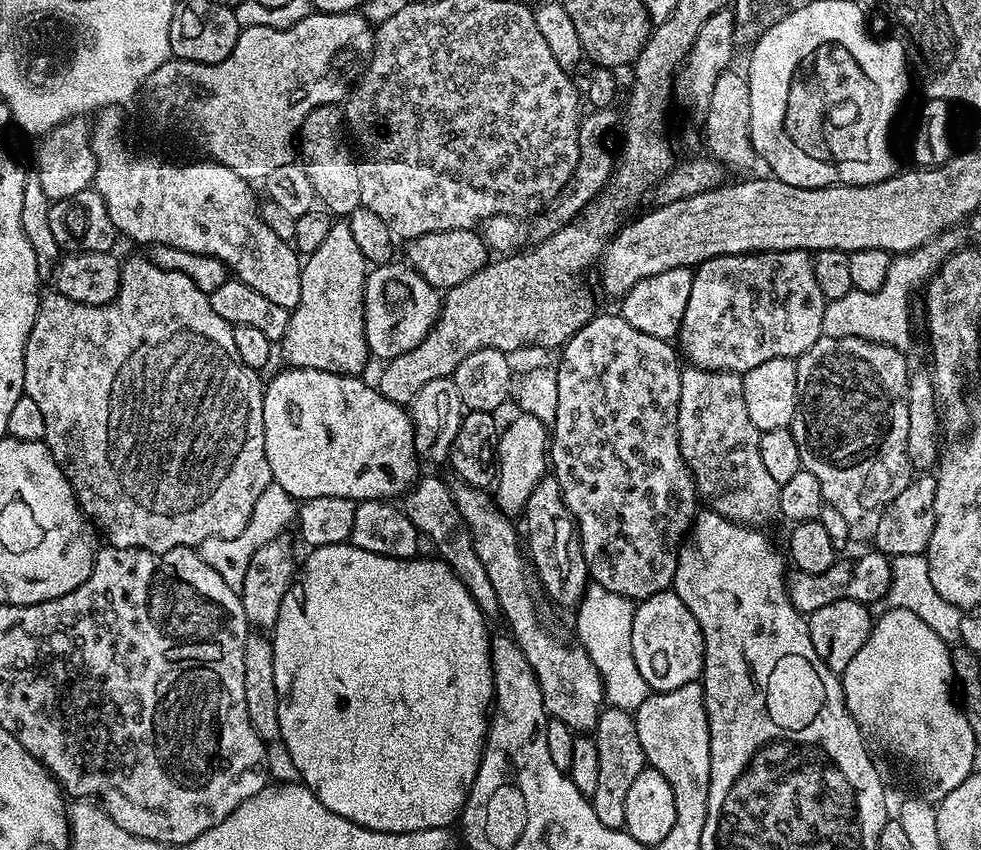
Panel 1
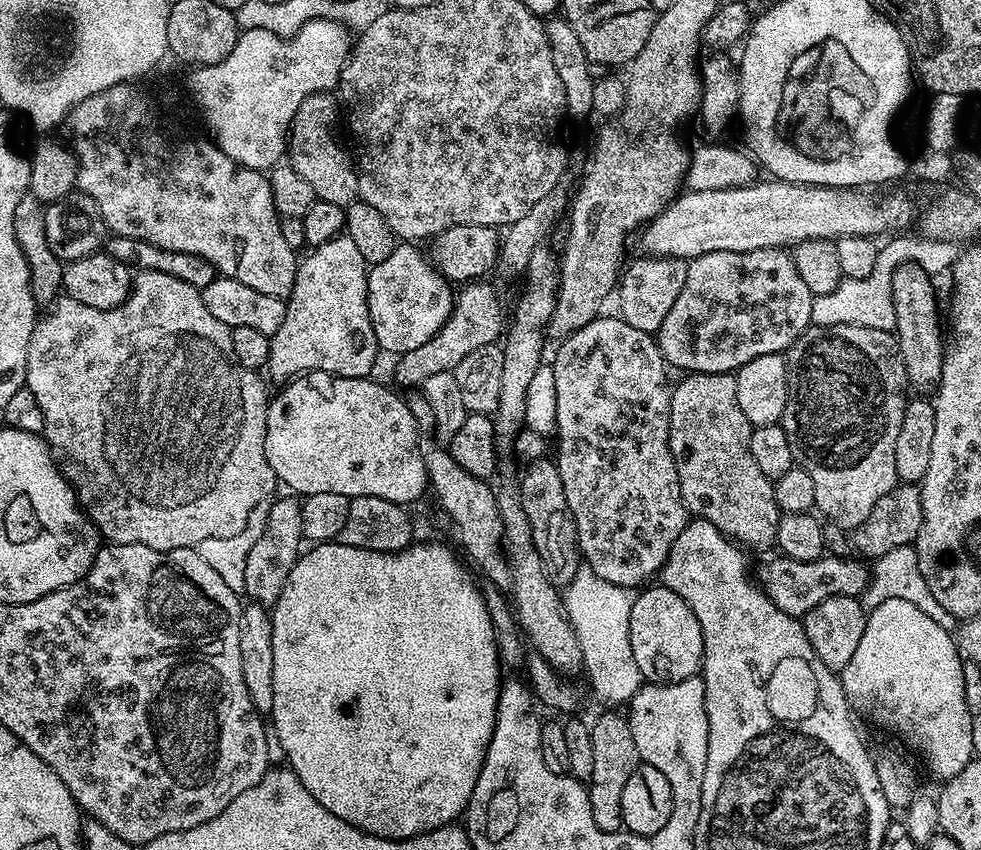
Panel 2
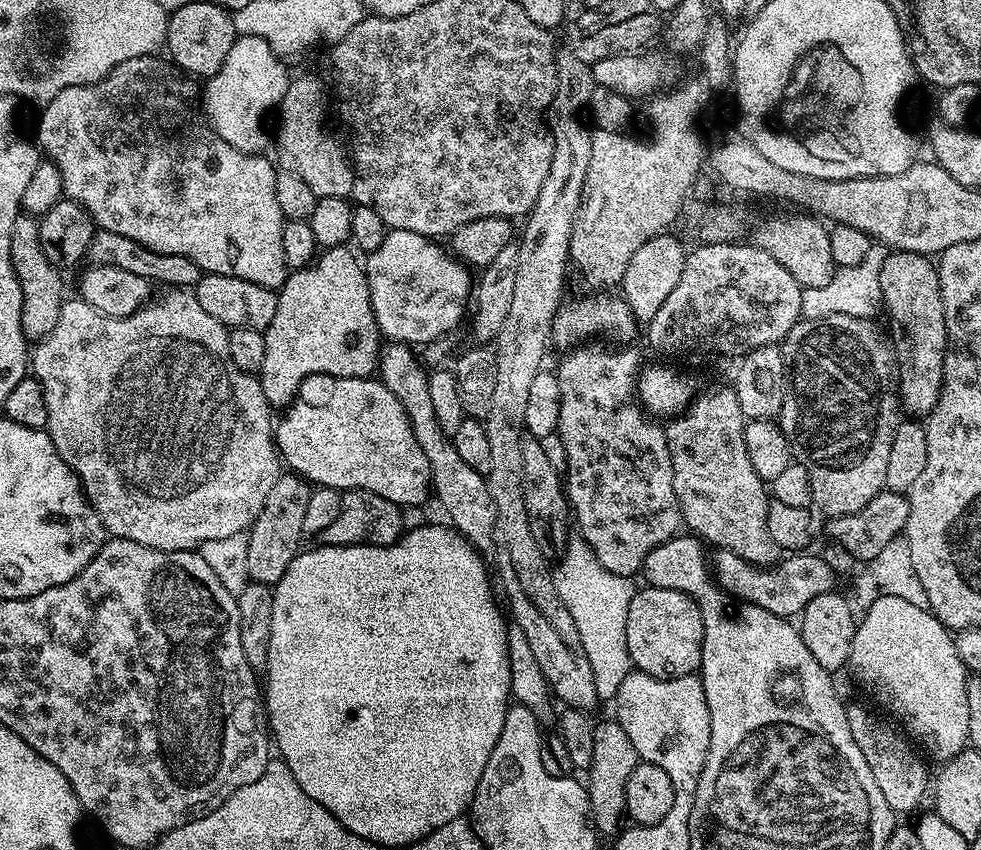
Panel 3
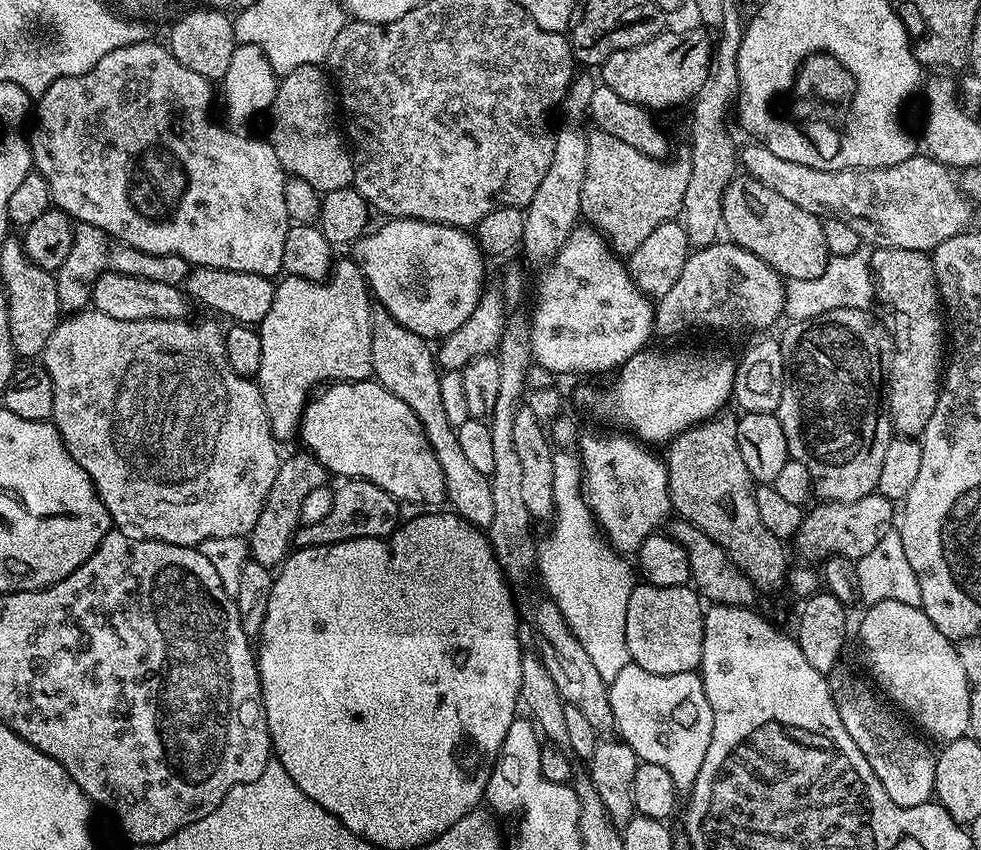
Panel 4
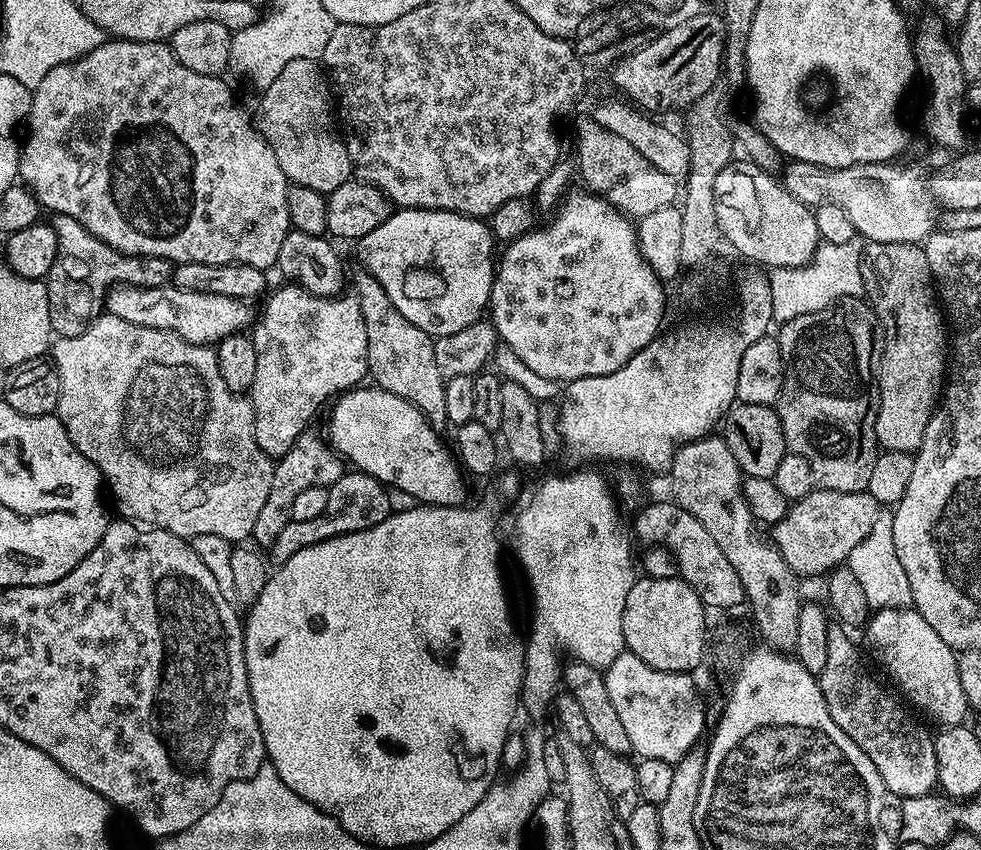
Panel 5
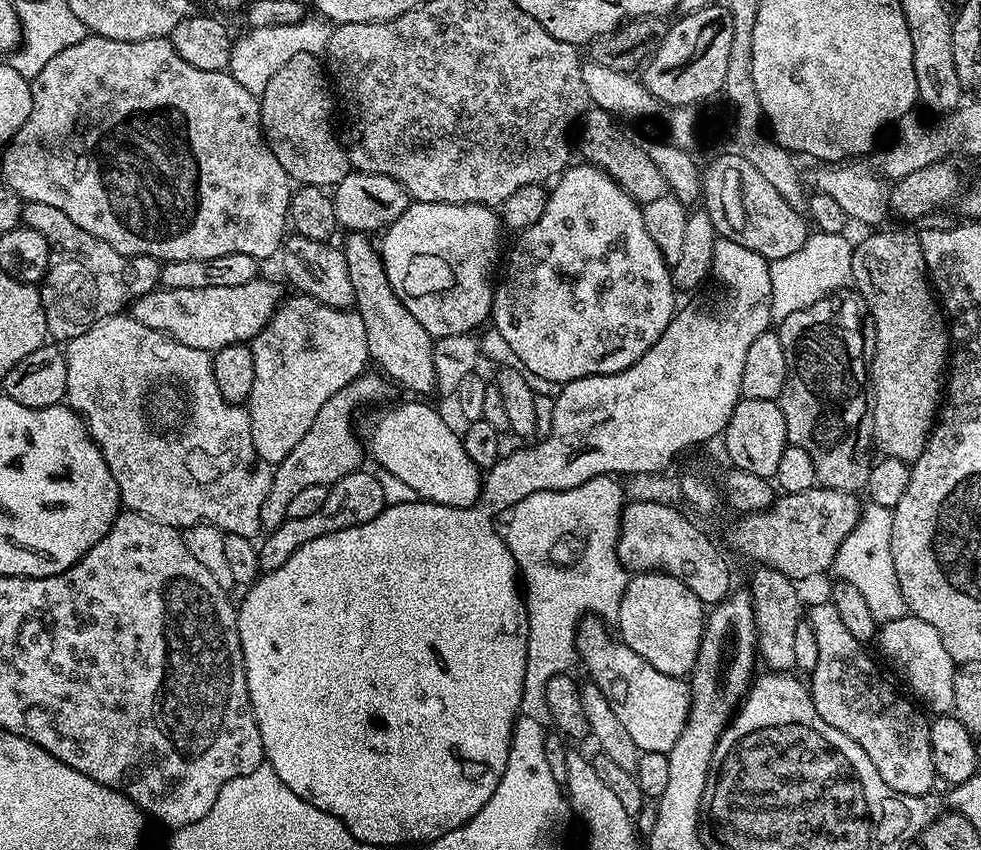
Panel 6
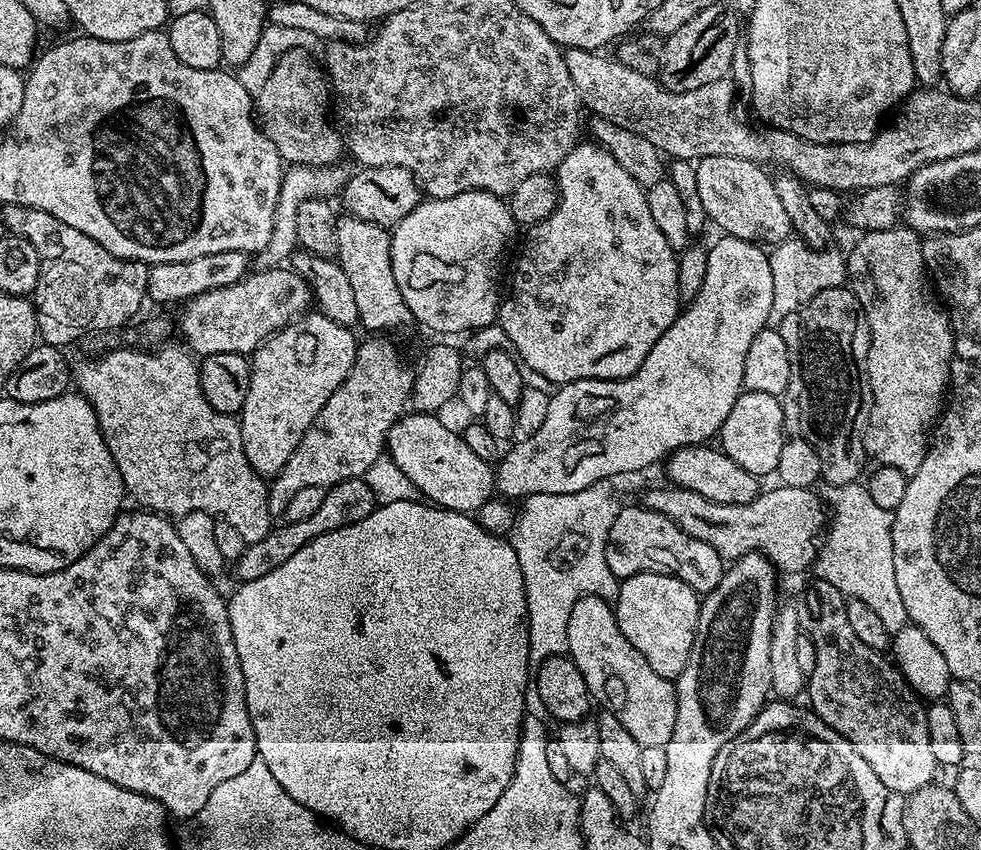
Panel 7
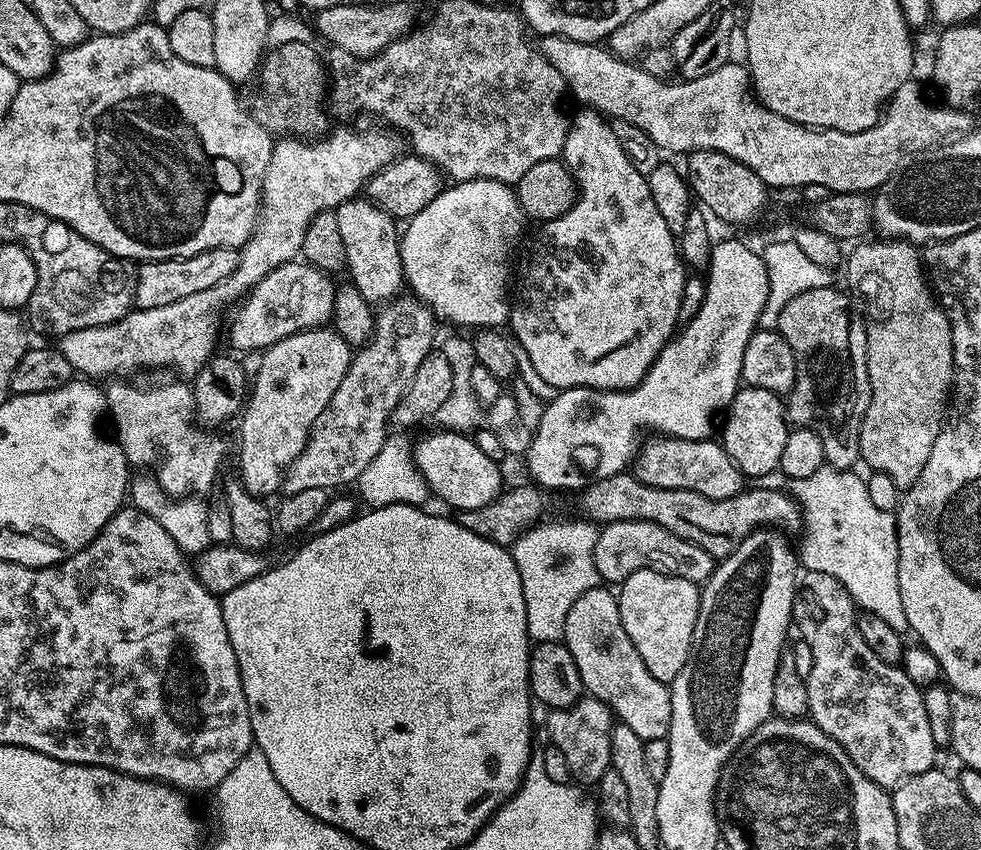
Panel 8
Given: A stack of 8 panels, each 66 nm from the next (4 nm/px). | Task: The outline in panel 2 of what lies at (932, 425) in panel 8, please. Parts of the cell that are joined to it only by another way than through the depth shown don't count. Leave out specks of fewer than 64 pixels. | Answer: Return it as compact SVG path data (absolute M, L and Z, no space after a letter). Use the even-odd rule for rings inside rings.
M900 264L892 275L892 301L894 302L894 314L896 315L896 327L894 335L900 346L900 357L904 363L904 375L907 383L916 388L935 389L940 383L944 354L946 351L946 336L940 333L940 308L936 305L936 288L932 285L933 277L926 270L922 270L919 264Z

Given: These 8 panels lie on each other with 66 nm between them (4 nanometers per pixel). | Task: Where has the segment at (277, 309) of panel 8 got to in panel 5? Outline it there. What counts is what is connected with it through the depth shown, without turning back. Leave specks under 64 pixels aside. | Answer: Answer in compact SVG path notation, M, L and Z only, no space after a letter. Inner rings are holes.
M118 284L108 291L104 299L104 312L114 318L122 318L122 322L166 330L186 338L186 342L209 346L233 336L235 332L244 332L254 320L252 306L247 300L226 298L222 294L198 294L194 290L182 290L168 284L153 288Z

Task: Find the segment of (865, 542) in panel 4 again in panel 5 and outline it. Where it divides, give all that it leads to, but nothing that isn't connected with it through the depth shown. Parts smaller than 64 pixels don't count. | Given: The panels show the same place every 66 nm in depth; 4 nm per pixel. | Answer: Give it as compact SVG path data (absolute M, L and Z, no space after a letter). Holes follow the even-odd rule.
M817 487L806 498L795 501L788 513L771 525L770 539L776 549L786 558L786 566L796 572L797 577L820 576L843 565L850 550L874 530L874 522L880 517L882 505L868 491L835 492Z

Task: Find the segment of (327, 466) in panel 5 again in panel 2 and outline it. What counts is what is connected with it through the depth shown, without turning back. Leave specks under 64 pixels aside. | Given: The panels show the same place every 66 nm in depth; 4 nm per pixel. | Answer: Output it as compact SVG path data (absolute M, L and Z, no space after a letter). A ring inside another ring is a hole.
M284 494L280 501L277 502L276 508L271 509L268 517L266 530L262 530L262 538L254 542L254 547L250 549L250 554L246 554L246 578L244 579L244 592L249 601L271 606L276 603L278 597L282 594L282 586L286 586L286 578L290 578L290 570L294 570L296 559L302 554L302 547L305 543L304 531L302 530L302 510L300 509L301 501L295 495Z

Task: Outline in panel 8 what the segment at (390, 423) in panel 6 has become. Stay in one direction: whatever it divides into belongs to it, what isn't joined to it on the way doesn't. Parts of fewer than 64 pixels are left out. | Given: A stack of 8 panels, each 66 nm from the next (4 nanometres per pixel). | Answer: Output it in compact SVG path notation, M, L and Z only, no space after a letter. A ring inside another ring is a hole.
M435 430L416 444L417 468L428 482L429 493L441 496L450 507L460 512L478 510L500 495L501 465L478 450L475 439L463 432Z

